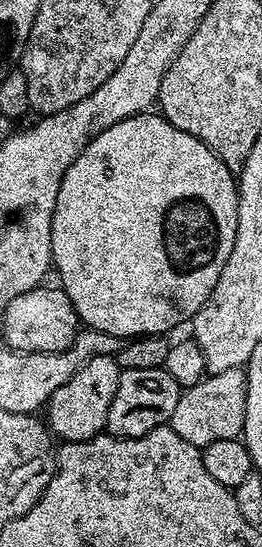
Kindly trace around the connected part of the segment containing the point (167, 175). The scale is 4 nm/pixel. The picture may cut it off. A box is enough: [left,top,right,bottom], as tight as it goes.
[50,114,238,338]

